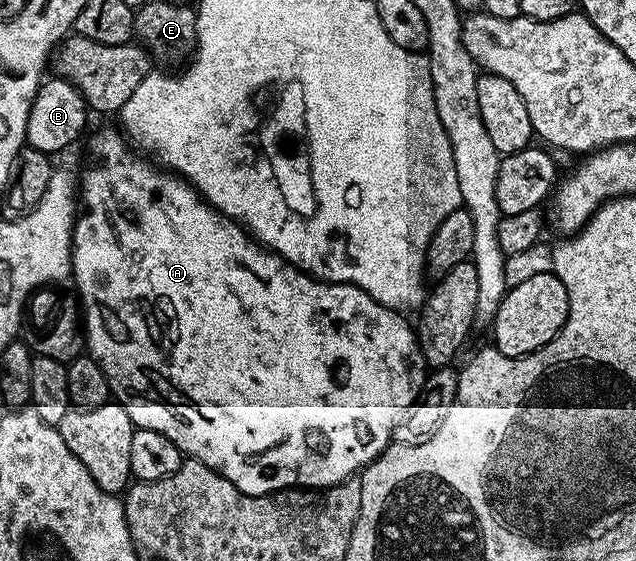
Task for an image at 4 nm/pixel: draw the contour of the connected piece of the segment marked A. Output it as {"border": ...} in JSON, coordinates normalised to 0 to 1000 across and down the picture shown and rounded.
{"border":[[[187,235],[184,237],[160,239],[138,266],[140,301],[132,310],[127,307],[123,316],[123,326],[129,342],[131,378],[121,385],[119,399],[113,410],[112,499],[115,503],[119,501],[116,515],[126,531],[129,545],[129,563],[135,588],[135,622],[149,643],[157,645],[160,661],[170,677],[170,692],[175,706],[193,725],[198,740],[204,740],[208,756],[214,765],[234,765],[236,768],[248,768],[248,775],[261,775],[261,783],[267,783],[267,790],[274,790],[283,800],[285,807],[289,809],[291,816],[316,822],[324,832],[335,836],[338,843],[346,843],[355,854],[362,854],[362,861],[368,861],[368,868],[374,868],[374,875],[381,875],[395,886],[418,886],[425,879],[440,877],[442,872],[516,872],[522,865],[530,865],[531,861],[546,857],[550,850],[561,848],[571,838],[572,831],[590,822],[612,793],[618,791],[624,754],[640,736],[643,725],[654,715],[662,693],[667,690],[670,645],[660,624],[657,594],[651,585],[649,574],[646,579],[635,567],[640,563],[634,556],[615,551],[605,544],[596,544],[588,531],[575,526],[575,519],[569,519],[560,508],[525,504],[524,501],[502,501],[500,496],[489,494],[486,487],[478,487],[473,480],[462,478],[448,458],[439,458],[426,444],[410,437],[401,422],[393,419],[392,410],[379,396],[366,394],[354,380],[344,380],[335,365],[329,365],[296,328],[291,317],[269,305],[253,305],[237,285],[228,283],[225,278],[209,271],[203,253]]]}

